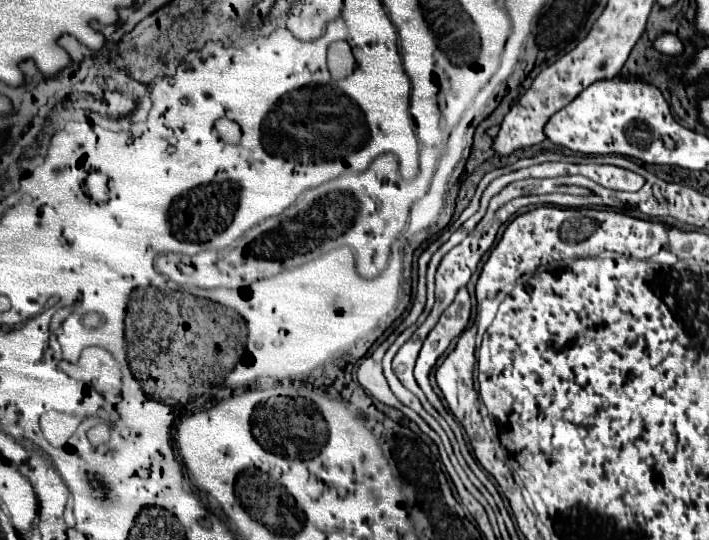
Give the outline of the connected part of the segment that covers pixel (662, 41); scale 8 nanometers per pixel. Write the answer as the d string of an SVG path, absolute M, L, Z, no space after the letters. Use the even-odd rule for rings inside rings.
M661 34L655 40L655 48L665 54L679 54L683 50L683 44L679 42L679 38L675 34Z

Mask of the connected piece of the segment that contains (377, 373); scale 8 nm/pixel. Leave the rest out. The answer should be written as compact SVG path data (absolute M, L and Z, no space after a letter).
M397 330L393 331L386 338L385 341L381 342L375 350L373 350L373 354L371 356L367 356L363 362L361 362L361 366L359 366L359 370L357 370L357 380L359 380L359 384L375 398L375 400L379 400L379 402L383 402L383 404L387 404L387 406L393 406L393 408L399 408L401 412L405 412L405 414L413 414L407 406L403 406L395 396L393 396L393 392L391 392L391 388L389 388L389 384L387 384L387 380L385 380L385 376L383 376L383 370L381 370L381 358L383 358L383 354L387 352L389 347L394 343L393 334L395 334L395 340L399 336L399 332Z

